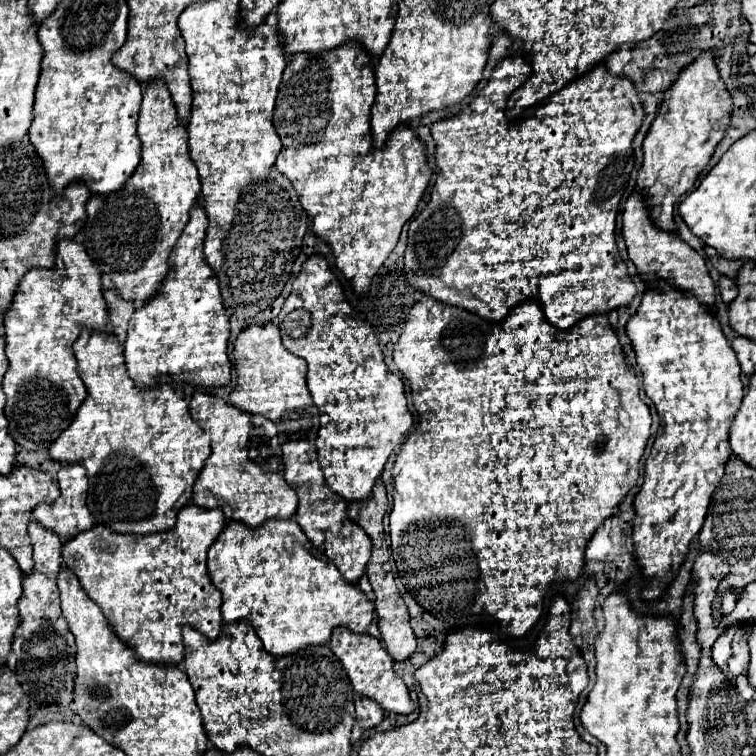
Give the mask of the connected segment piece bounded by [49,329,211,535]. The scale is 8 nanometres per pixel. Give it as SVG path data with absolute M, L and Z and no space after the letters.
M83 329L73 351L79 377L87 387L87 399L79 407L73 423L51 445L51 459L61 465L83 465L87 469L87 507L95 523L121 535L151 535L173 529L177 513L191 501L193 483L203 467L195 463L195 457L209 457L211 453L209 439L189 415L183 387L177 381L169 381L169 377L161 377L161 389L157 389L157 393L137 393L127 375L121 345L111 333L105 335Z

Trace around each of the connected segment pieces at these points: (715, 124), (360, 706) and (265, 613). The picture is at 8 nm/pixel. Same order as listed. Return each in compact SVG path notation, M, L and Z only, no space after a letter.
M715 49L703 51L699 59L685 65L663 99L643 141L643 165L637 177L637 189L649 195L653 221L665 231L675 231L675 203L695 185L697 175L709 163L731 123L733 99L717 71Z
M355 695L355 713L357 713L357 721L355 721L353 735L351 735L353 743L357 743L361 739L363 731L373 729L383 721L383 709L377 703L369 701L367 697Z
M271 519L255 529L229 521L209 549L207 571L211 583L223 595L223 621L245 619L251 623L273 657L325 645L335 627L347 627L363 635L373 621L371 599L347 583L335 563L319 549L311 549L303 537L305 533L293 519Z

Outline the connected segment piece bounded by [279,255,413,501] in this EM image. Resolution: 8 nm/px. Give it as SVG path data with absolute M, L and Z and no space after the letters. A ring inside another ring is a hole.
M313 255L303 263L301 273L293 281L293 291L279 313L279 319L287 321L287 325L279 325L285 349L297 357L303 357L309 365L307 387L321 415L321 427L315 445L319 453L319 467L327 479L327 485L345 501L367 499L373 491L375 481L381 477L389 455L401 445L413 425L413 415L407 409L403 381L401 377L389 373L371 325L365 321L357 321L357 313L343 297L343 287L339 279L331 273L323 257ZM299 309L311 315L311 323L291 325L291 315Z

